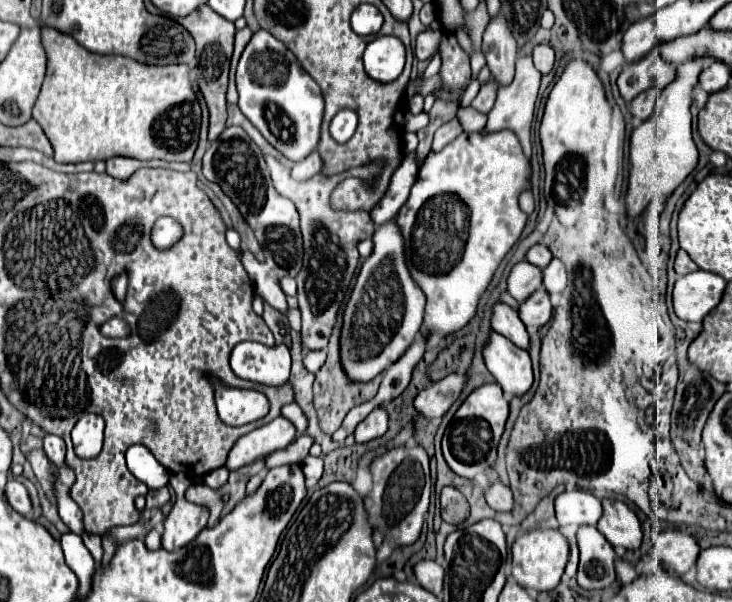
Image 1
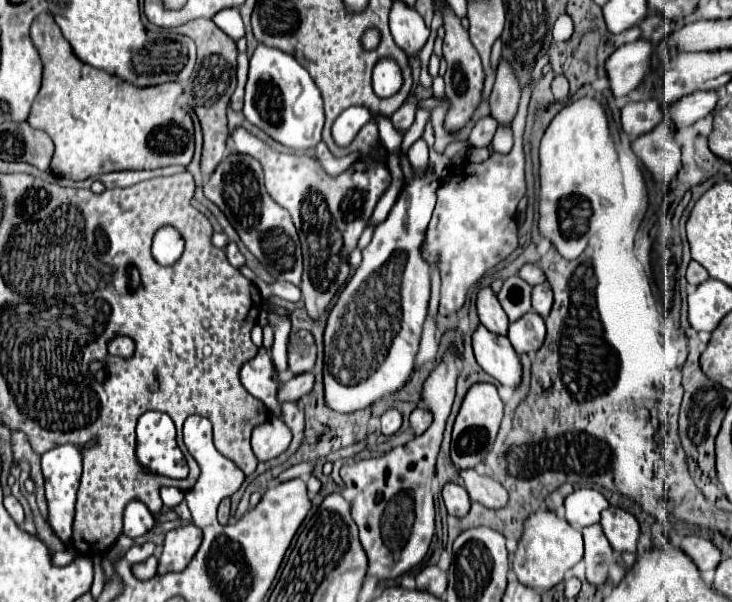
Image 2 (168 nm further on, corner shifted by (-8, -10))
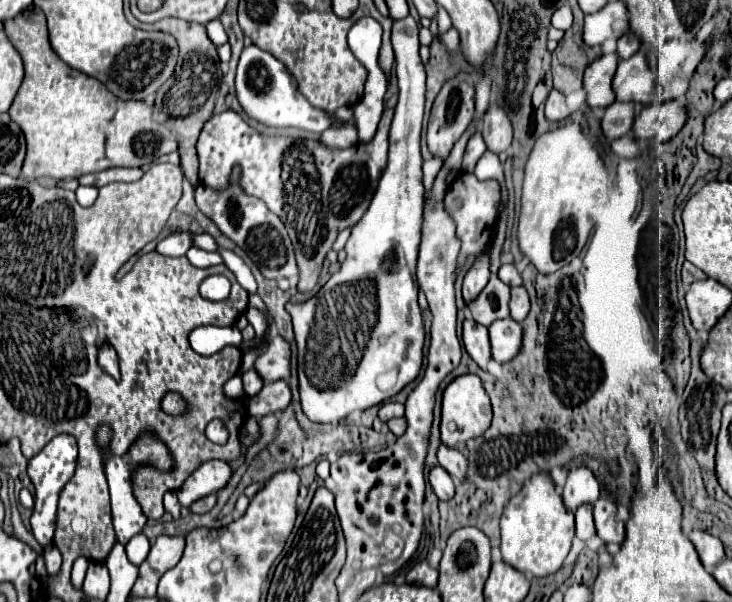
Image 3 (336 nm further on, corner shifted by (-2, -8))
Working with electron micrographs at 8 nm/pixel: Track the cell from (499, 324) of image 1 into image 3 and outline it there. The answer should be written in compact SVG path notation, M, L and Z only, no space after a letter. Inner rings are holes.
M490 248L480 252L476 256L472 268L466 272L464 284L462 284L464 300L472 300L472 296L476 296L476 292L482 292L482 288L488 284L488 280L490 280L490 268L488 266L490 266Z

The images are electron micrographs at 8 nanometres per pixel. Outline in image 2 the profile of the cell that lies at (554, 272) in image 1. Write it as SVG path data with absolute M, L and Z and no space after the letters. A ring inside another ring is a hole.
M548 282L534 286L532 302L534 302L534 306L532 306L532 310L534 310L534 312L542 314L544 318L550 314L552 304L554 304L554 292L552 292L552 288L550 288L550 284L548 284Z

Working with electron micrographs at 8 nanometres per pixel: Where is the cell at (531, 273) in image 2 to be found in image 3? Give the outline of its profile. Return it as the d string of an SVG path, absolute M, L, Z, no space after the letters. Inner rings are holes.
M502 264L498 270L498 278L508 286L520 286L520 274L512 264Z

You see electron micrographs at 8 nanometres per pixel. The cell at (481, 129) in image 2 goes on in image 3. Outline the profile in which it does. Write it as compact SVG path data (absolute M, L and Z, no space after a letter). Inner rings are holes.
M476 132L476 134L470 138L468 146L466 146L464 160L462 160L462 172L474 172L474 166L476 166L478 158L480 158L484 152L486 152L484 140L482 140L480 132Z

